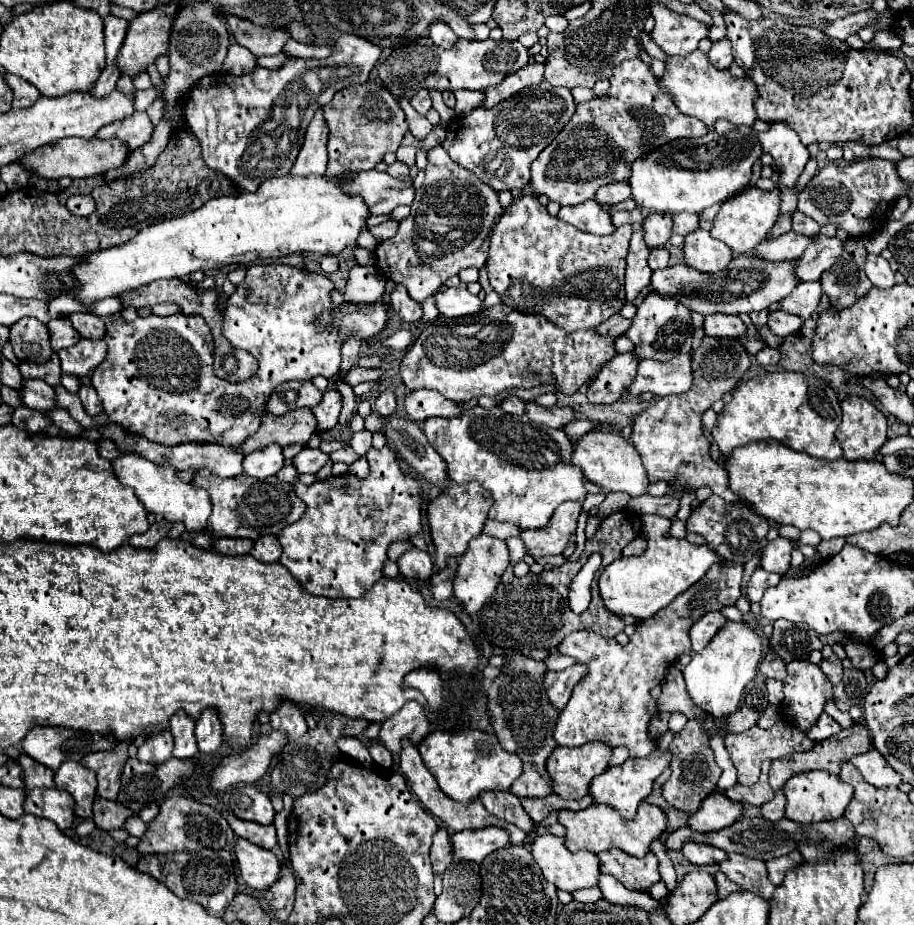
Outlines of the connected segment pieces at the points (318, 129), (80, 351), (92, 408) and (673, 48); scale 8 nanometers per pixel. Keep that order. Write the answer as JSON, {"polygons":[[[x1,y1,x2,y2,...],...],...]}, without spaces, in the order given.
{"polygons":[[[321,108,317,110,315,118,311,120,307,134,305,134,305,142,301,146,301,152,291,168,293,176,311,176,311,174,325,174,327,168,327,136,329,136,329,128,325,126]],[[85,340,77,342,71,348,59,350,57,352,61,358,61,368,65,374,75,374,75,376,89,376,107,356,107,344,103,340]],[[81,384,79,398,81,398,83,408,85,408,85,412,89,416,99,416,103,412,103,406,101,406,101,400,97,396,97,390,93,390,91,384]],[[649,2,651,16,655,18,655,28,651,32,651,38,655,44,669,56,685,56,693,50,697,50,699,40,707,38,709,26,703,22,671,12,659,2]]]}

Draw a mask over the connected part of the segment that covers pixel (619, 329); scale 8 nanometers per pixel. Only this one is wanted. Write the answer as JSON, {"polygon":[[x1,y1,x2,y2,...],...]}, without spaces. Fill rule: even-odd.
{"polygon":[[615,314,613,318,609,318,605,324,597,326,597,330,601,330,605,336,611,336,611,338,621,336,621,334,623,334,627,328,629,328,629,320,621,318,619,314]]}

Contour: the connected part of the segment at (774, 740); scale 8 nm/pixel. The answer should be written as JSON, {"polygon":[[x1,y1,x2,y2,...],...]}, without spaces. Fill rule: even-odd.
{"polygon":[[775,724,769,730,753,726,741,734,725,734,723,736,723,744,737,768,737,782,743,786,753,786,753,782,757,782,759,778,759,770,761,764,765,760,777,760,777,758,787,758,793,752,803,752,803,750,811,750,815,746,813,740,807,738,807,734,801,734,801,730,797,730,795,726,789,724]]}

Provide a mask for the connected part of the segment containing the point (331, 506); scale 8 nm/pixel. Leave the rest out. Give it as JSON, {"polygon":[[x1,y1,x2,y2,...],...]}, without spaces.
{"polygon":[[383,446,381,450,371,448,365,454,365,458,369,462,367,478,357,478,355,474,343,474,313,482,311,486,305,486,299,480,293,484,297,496,307,504,307,512,293,526,287,526,285,530,279,532,277,538,283,546,279,562,311,594,327,598,363,596,377,580,385,576,383,566,387,562,387,548,397,540,411,540,411,536,419,536,423,530,421,480,411,474,405,474,399,468,399,458,397,454,393,454,389,446]]}

